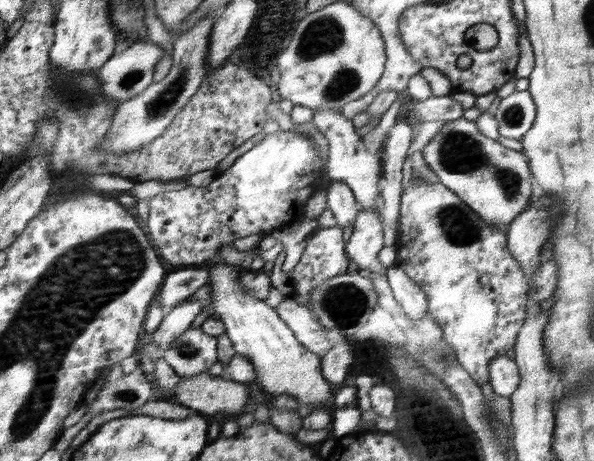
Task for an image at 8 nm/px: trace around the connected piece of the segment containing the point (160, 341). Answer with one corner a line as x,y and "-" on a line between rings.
200,301
179,304
168,316
166,316
153,335
150,344
140,348
138,360
150,357
154,364
159,363
169,348
178,341
179,337
187,333
196,324
199,324
204,313
204,305

